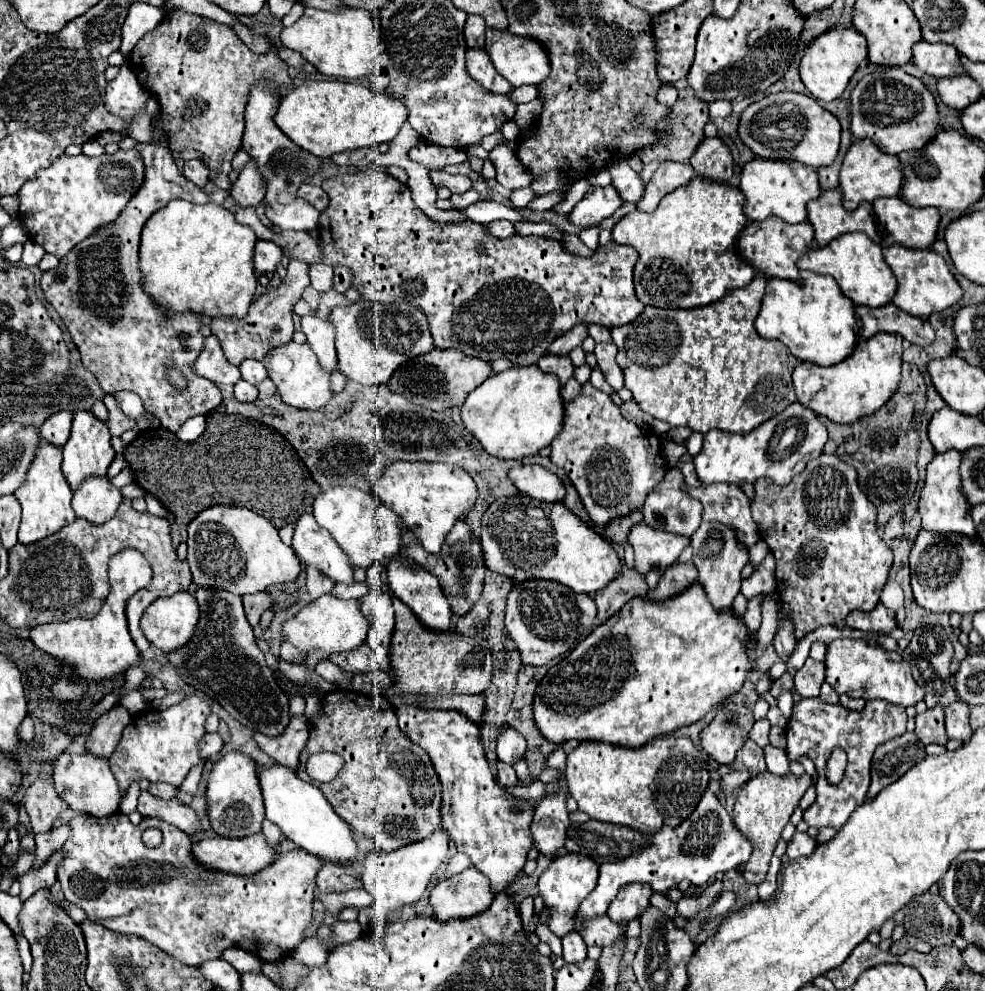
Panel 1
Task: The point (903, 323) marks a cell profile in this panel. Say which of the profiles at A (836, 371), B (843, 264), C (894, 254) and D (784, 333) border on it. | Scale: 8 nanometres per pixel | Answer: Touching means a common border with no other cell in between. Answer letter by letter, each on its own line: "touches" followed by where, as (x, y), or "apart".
A: touches (885, 332)
B: touches (880, 306)
C: touches (907, 313)
D: touches (857, 330)

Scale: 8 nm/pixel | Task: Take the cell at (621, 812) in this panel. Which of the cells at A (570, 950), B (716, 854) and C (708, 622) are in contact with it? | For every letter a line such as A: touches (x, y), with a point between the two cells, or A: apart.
A: apart
B: touches (681, 822)
C: touches (624, 746)

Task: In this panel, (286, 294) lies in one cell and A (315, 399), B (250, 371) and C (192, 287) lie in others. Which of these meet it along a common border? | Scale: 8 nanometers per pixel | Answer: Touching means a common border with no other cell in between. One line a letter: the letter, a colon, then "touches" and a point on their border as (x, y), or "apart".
A: touches (274, 349)
B: touches (251, 358)
C: touches (235, 317)

